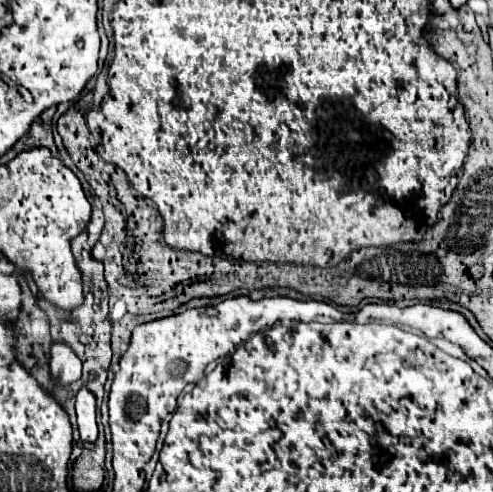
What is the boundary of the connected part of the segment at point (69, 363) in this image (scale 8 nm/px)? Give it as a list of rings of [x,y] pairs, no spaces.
[[[52,344],[50,350],[50,378],[58,388],[66,388],[72,382],[80,380],[82,362],[66,344]]]

